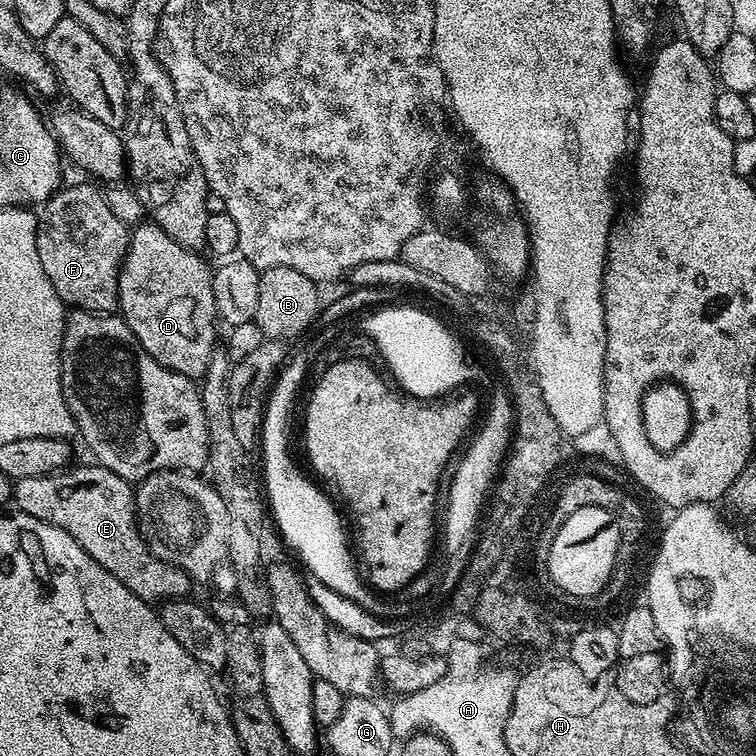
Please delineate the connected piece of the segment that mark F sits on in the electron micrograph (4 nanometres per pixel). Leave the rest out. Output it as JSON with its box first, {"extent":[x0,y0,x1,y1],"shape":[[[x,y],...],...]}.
{"extent":[36,184,129,314],"shape":[[[92,184],[61,187],[50,199],[44,201],[36,217],[38,259],[42,262],[42,270],[46,270],[46,278],[50,278],[50,286],[54,286],[58,298],[65,306],[82,312],[112,314],[117,311],[120,302],[120,264],[124,261],[124,253],[128,251],[129,235],[129,225],[118,222],[118,217],[110,211],[104,192]]]}

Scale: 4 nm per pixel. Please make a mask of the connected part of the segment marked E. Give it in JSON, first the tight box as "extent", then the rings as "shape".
{"extent":[12,462,190,602],"shape":[[[89,462],[81,468],[72,466],[67,470],[17,480],[12,485],[12,500],[15,511],[66,530],[66,534],[70,534],[70,538],[74,538],[74,542],[78,542],[78,546],[82,546],[82,550],[86,550],[86,554],[90,554],[90,558],[94,558],[102,570],[114,574],[114,578],[118,578],[118,582],[122,582],[122,586],[126,586],[126,590],[133,592],[141,602],[179,600],[189,595],[190,581],[184,571],[157,558],[141,536],[140,526],[136,522],[133,485],[108,468],[103,468],[101,464]]]}

